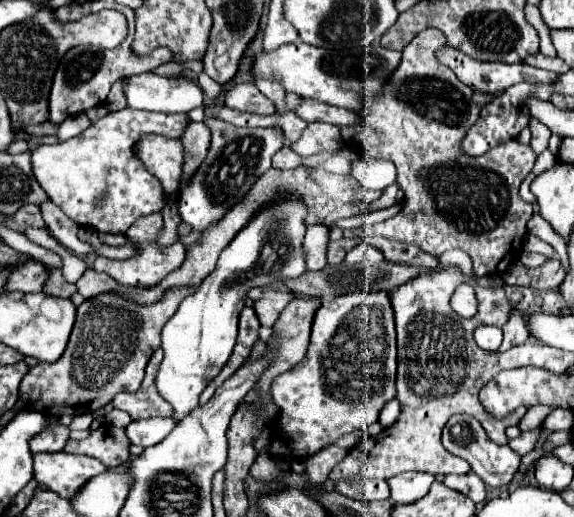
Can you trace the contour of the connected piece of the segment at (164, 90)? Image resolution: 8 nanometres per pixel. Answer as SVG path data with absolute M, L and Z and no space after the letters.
M142 72L124 80L124 96L130 108L148 112L190 112L202 106L202 90L186 78L168 78Z

